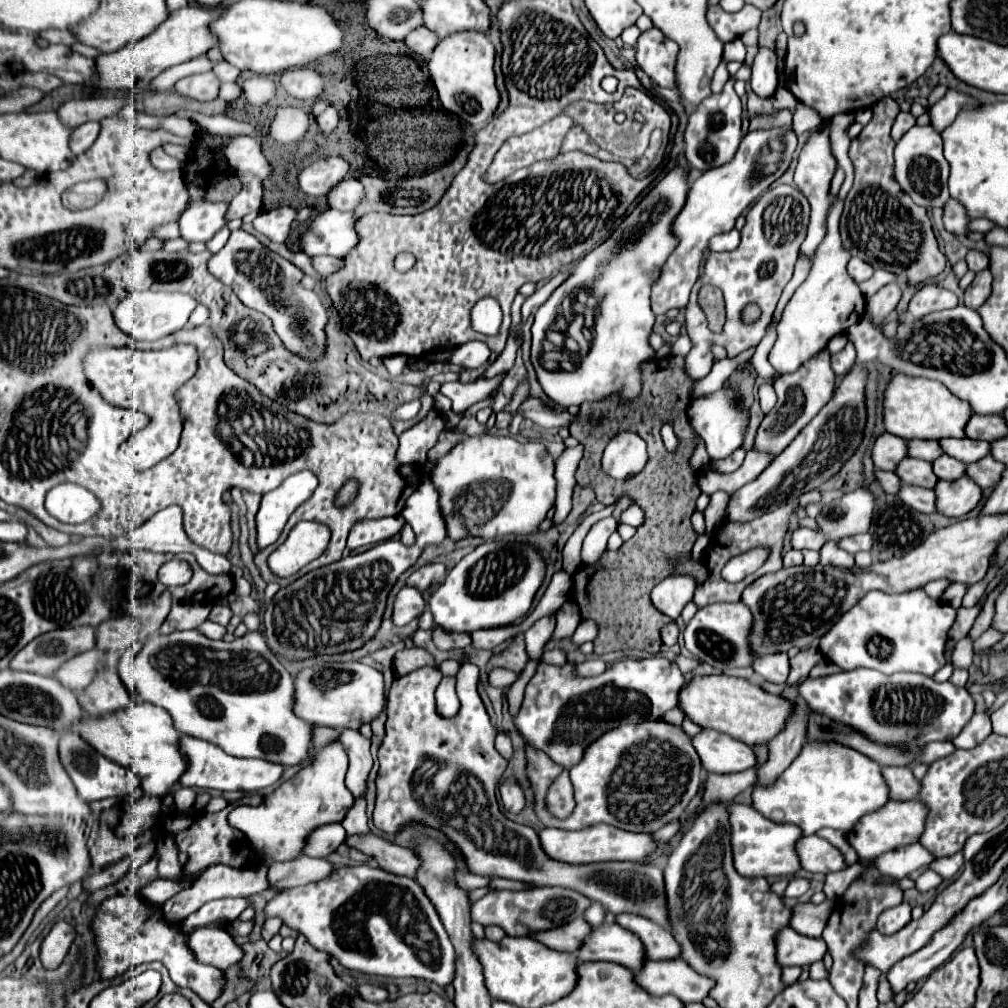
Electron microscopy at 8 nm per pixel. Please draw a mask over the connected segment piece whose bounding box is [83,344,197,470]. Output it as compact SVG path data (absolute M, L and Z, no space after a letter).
M181 344L157 352L141 352L131 348L91 348L83 358L83 372L91 386L99 390L103 400L121 408L137 408L153 420L143 428L143 434L131 436L121 446L121 458L129 460L135 470L147 470L175 452L183 420L175 404L175 392L197 372L197 350Z

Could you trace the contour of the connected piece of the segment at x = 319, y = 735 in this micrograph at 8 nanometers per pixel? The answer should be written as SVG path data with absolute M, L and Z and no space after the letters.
M315 728L313 730L313 748L319 750L321 746L327 746L331 742L337 742L339 740L339 730L333 730L333 728Z

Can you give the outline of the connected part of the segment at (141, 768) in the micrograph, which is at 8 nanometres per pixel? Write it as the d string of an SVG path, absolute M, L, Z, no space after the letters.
M135 702L121 712L113 712L101 718L85 716L81 724L71 728L73 732L81 734L93 748L97 748L109 760L133 770L141 776L141 790L145 796L163 798L171 792L175 784L181 780L181 772L185 772L185 756L177 748L177 740L181 740L181 732L173 728L173 718L165 708L147 702Z

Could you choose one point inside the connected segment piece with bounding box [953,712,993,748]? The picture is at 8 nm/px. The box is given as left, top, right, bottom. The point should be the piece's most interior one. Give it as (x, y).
(979, 727)

